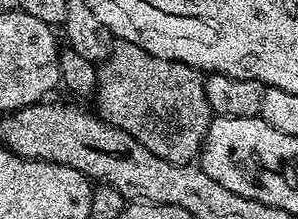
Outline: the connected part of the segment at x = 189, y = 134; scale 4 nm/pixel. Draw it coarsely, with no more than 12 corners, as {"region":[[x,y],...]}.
{"region":[[119,41],[99,118],[194,164],[213,118],[204,72]]}

